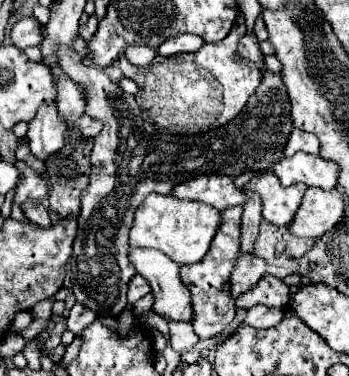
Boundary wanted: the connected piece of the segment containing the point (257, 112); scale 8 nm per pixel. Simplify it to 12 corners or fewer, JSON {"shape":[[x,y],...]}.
{"shape":[[59,49],[87,89],[93,139],[67,281],[119,315],[149,193],[283,159],[293,129],[277,73],[227,127],[149,135],[103,69]]}

